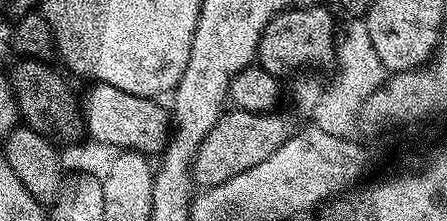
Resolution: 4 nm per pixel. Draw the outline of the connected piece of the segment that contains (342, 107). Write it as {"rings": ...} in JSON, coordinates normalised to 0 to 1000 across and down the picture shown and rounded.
{"rings":[[[790,81],[752,131],[745,186],[749,294],[754,290],[754,348],[729,394],[727,421],[705,462],[696,511],[698,575],[725,588],[749,624],[781,624],[792,611],[812,462],[866,357],[866,317],[839,226],[830,208],[826,145],[805,86]]]}

